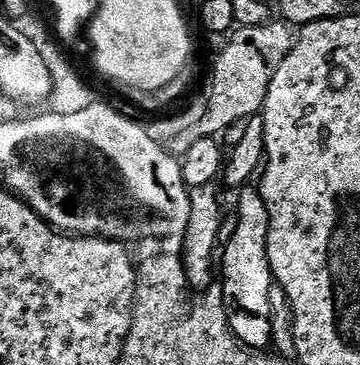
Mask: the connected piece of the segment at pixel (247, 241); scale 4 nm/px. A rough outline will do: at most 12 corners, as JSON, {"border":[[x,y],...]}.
{"border":[[243,188],[222,290],[245,347],[272,339],[268,209]]}

